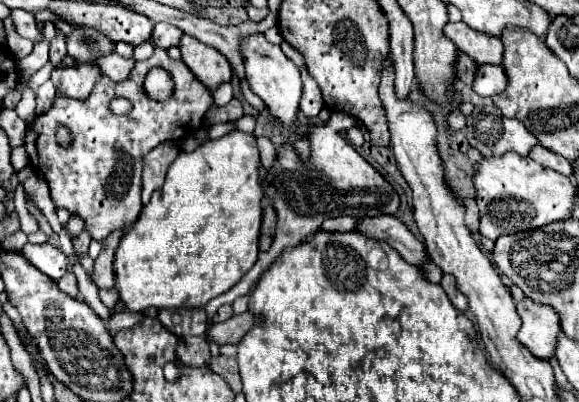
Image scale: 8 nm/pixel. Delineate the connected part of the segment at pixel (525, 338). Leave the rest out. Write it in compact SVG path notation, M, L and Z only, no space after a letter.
M523 298L515 304L517 314L521 318L519 342L537 358L549 360L557 346L557 332L561 330L557 324L557 314L551 306L539 304L531 298Z

